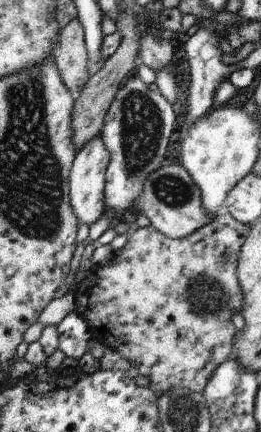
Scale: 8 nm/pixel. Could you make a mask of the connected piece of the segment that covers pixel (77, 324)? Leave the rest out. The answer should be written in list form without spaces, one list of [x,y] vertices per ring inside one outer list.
[[[77,312],[70,313],[68,316],[65,316],[65,318],[63,318],[61,323],[57,326],[59,332],[58,349],[61,350],[67,357],[83,357],[88,350],[88,341],[92,338],[91,329],[84,316],[80,316]]]

